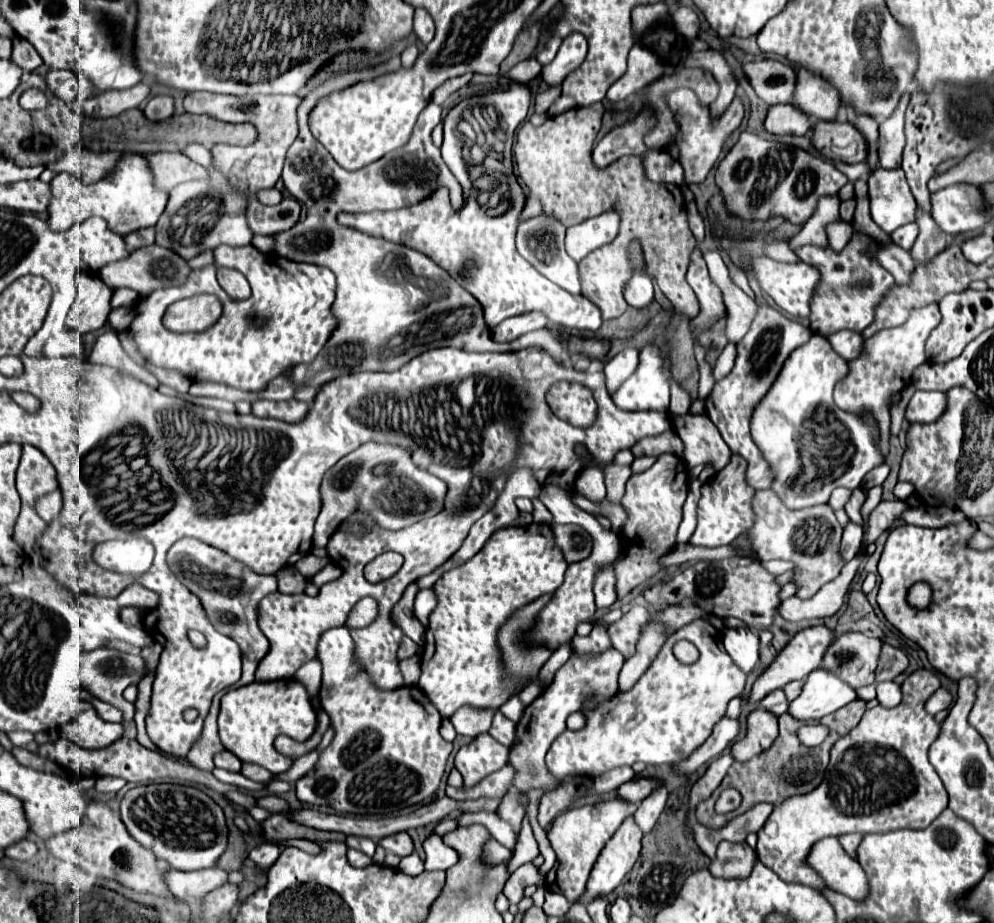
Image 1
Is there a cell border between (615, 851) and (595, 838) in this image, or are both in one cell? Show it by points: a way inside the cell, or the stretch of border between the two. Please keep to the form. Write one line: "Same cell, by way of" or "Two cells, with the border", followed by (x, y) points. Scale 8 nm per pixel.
Two cells, with the border (578, 902), (585, 892), (590, 872), (602, 848), (606, 847), (608, 840), (614, 836), (618, 828), (621, 828), (621, 825), (629, 817), (633, 817)

